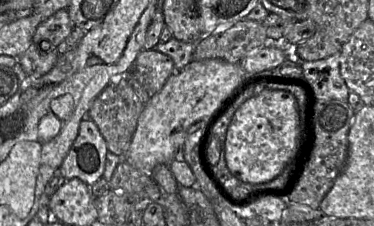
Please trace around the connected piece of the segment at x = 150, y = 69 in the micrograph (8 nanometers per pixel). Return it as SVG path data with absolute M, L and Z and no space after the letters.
M142 50L132 67L131 73L152 97L158 93L175 72L172 59L155 50Z

